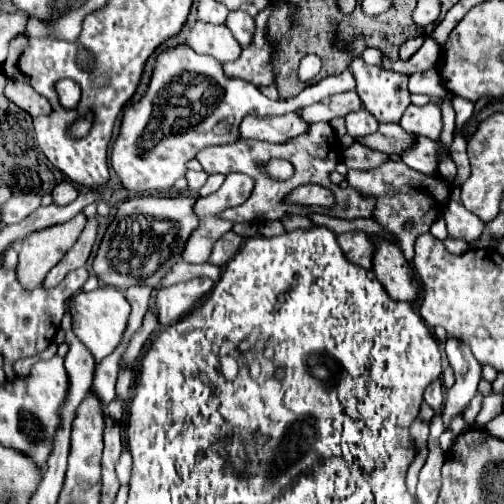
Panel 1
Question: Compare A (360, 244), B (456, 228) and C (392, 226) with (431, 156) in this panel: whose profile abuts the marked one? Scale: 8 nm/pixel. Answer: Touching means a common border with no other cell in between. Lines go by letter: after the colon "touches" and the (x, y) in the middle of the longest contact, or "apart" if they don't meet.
A: apart
B: apart
C: touches (416, 170)

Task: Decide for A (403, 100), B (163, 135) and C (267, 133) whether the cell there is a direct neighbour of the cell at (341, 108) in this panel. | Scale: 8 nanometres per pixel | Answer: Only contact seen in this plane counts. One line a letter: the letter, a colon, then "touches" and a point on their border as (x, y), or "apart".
A: touches (359, 98)
B: touches (324, 98)
C: touches (301, 118)

